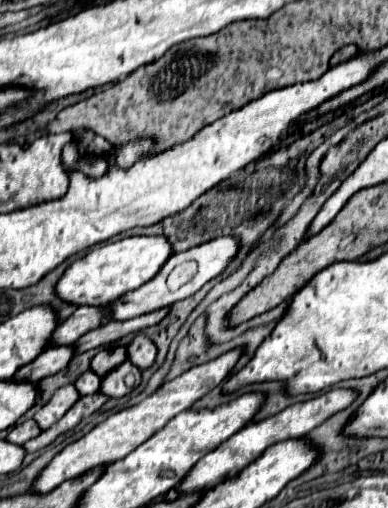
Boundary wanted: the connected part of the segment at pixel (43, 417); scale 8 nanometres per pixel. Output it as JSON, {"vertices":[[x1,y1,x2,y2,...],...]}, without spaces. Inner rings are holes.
{"vertices":[[73,384,59,388,53,394,53,398,35,414,35,420,41,426,41,430,47,430,49,426,53,426,77,400,79,400,79,392,75,390]]}

